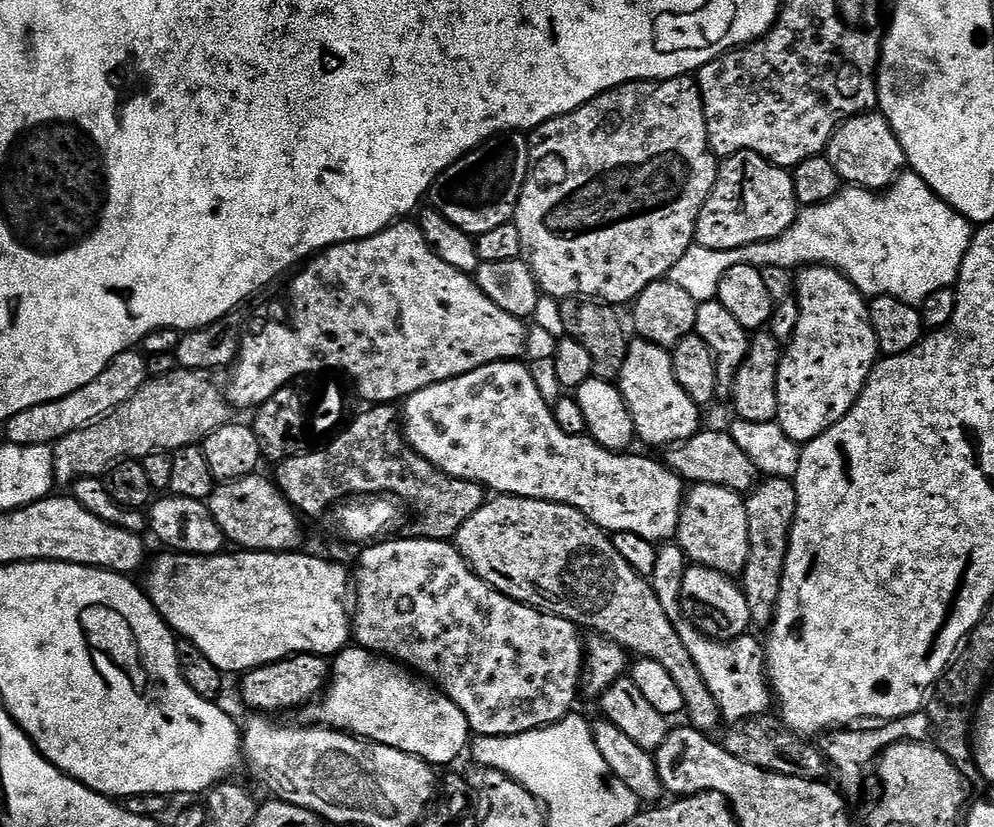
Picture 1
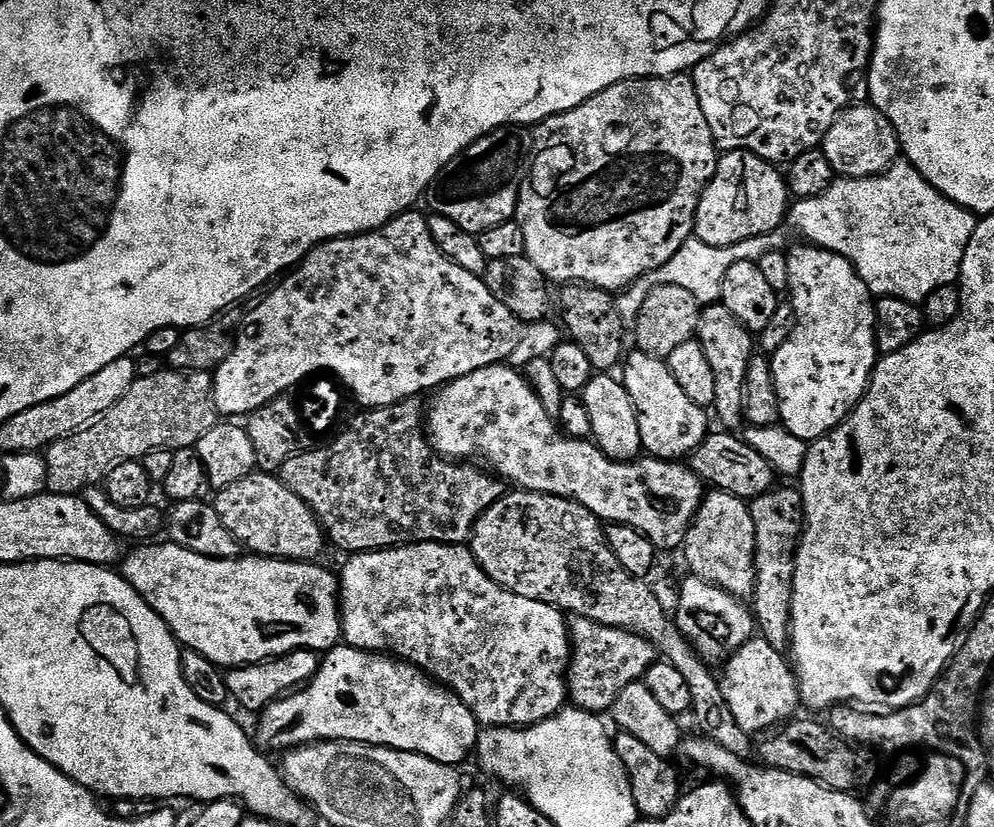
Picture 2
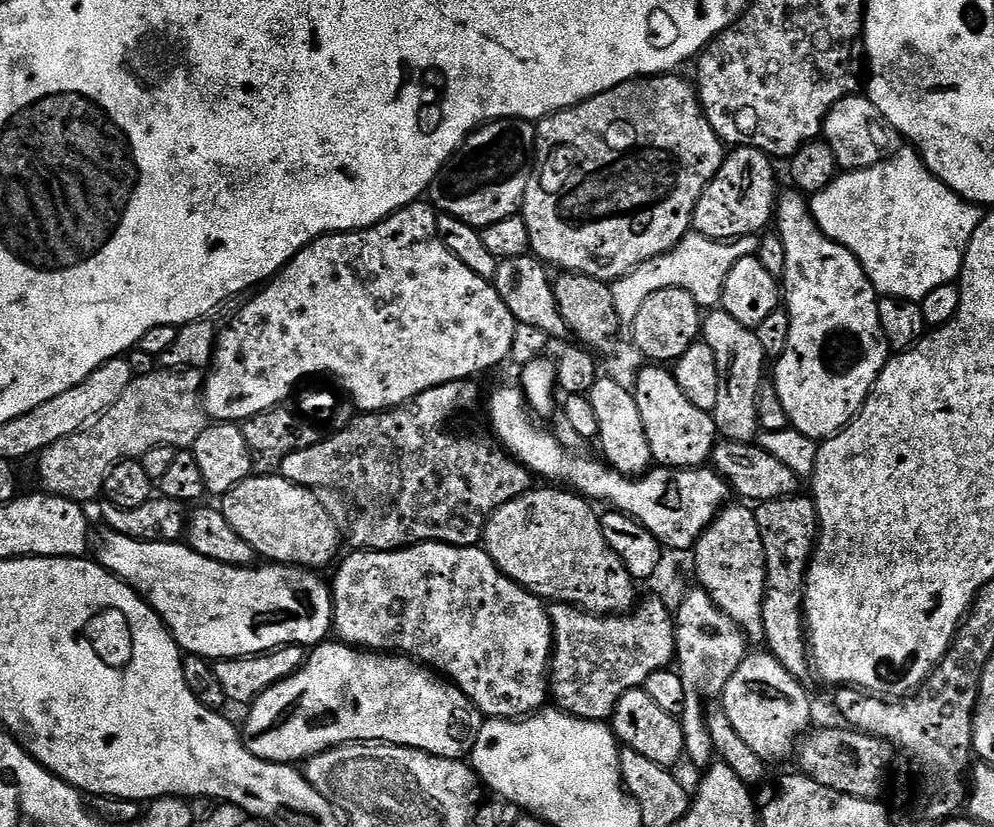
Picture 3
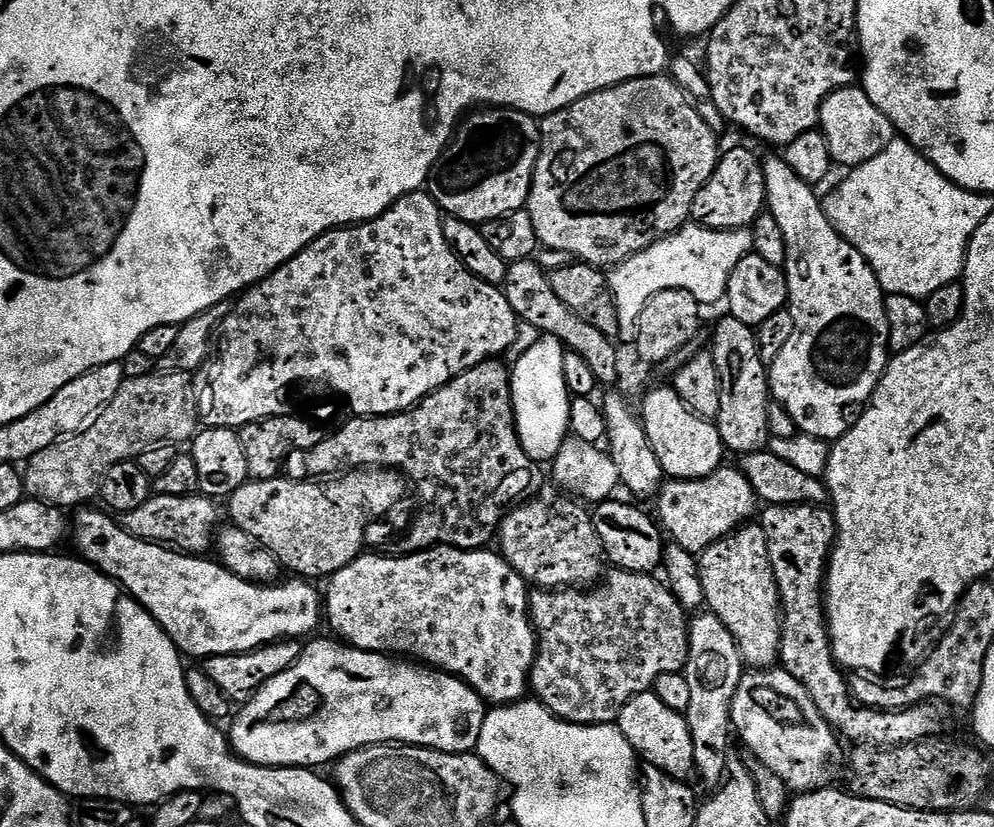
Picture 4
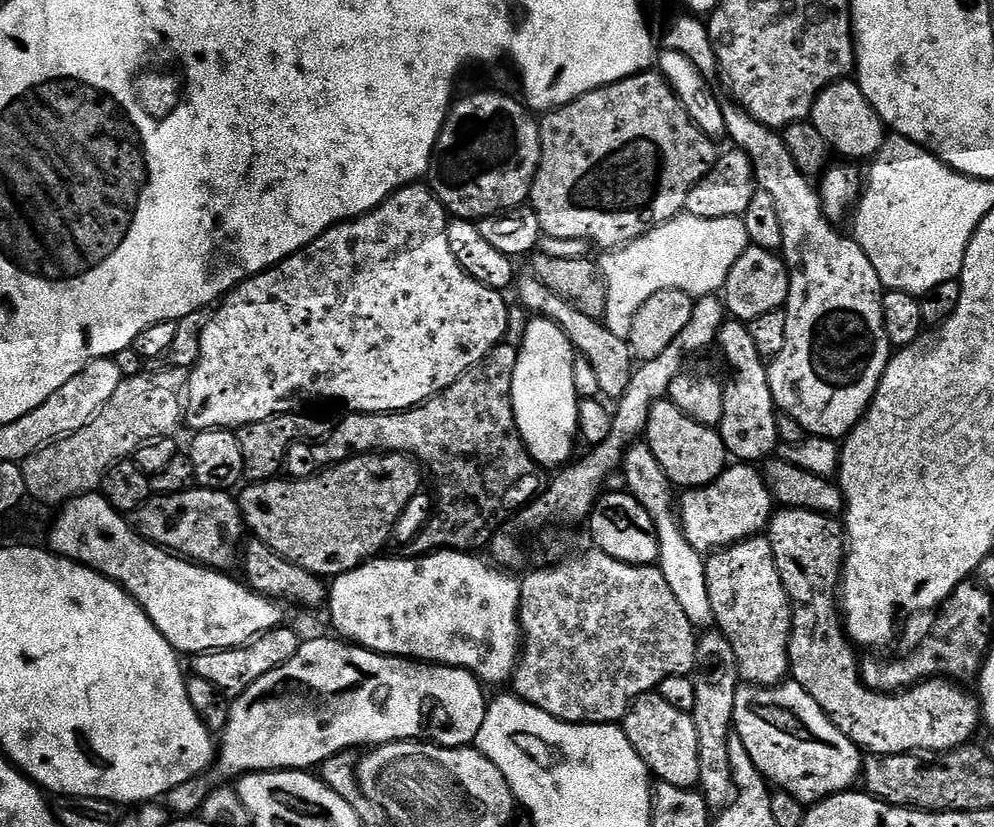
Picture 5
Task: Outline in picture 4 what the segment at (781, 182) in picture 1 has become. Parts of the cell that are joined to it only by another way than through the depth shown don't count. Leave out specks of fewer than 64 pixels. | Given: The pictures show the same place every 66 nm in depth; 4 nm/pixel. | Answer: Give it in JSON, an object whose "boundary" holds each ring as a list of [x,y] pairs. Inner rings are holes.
{"boundary":[[[732,148],[721,155],[718,166],[692,202],[691,219],[704,228],[734,230],[748,228],[765,211],[766,186],[761,157],[748,148]]]}

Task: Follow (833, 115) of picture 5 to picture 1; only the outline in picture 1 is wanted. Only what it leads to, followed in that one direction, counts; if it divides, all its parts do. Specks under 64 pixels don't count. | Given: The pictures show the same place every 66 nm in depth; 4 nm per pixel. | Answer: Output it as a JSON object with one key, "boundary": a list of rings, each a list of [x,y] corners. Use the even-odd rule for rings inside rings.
{"boundary":[[[879,111],[866,112],[845,120],[832,135],[826,155],[834,165],[834,170],[838,170],[841,181],[858,188],[887,190],[906,168],[902,142],[898,142],[890,122]]]}

